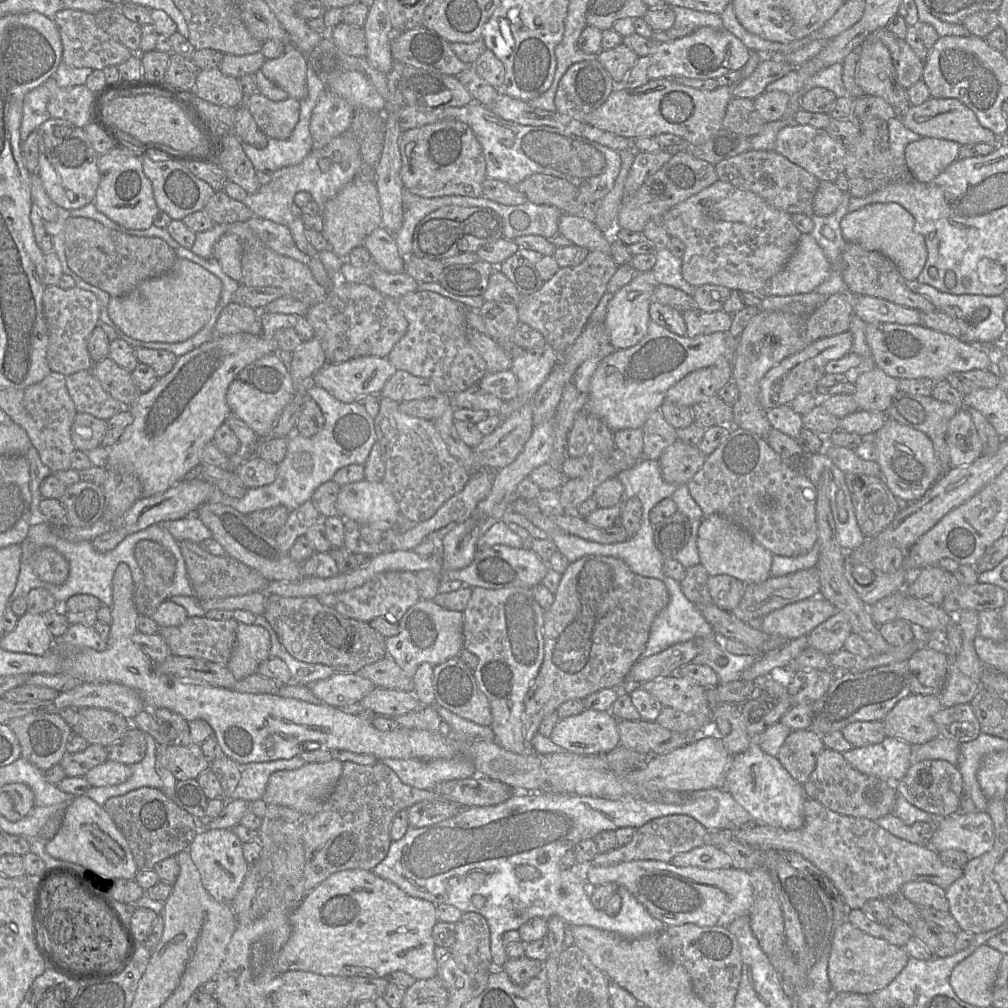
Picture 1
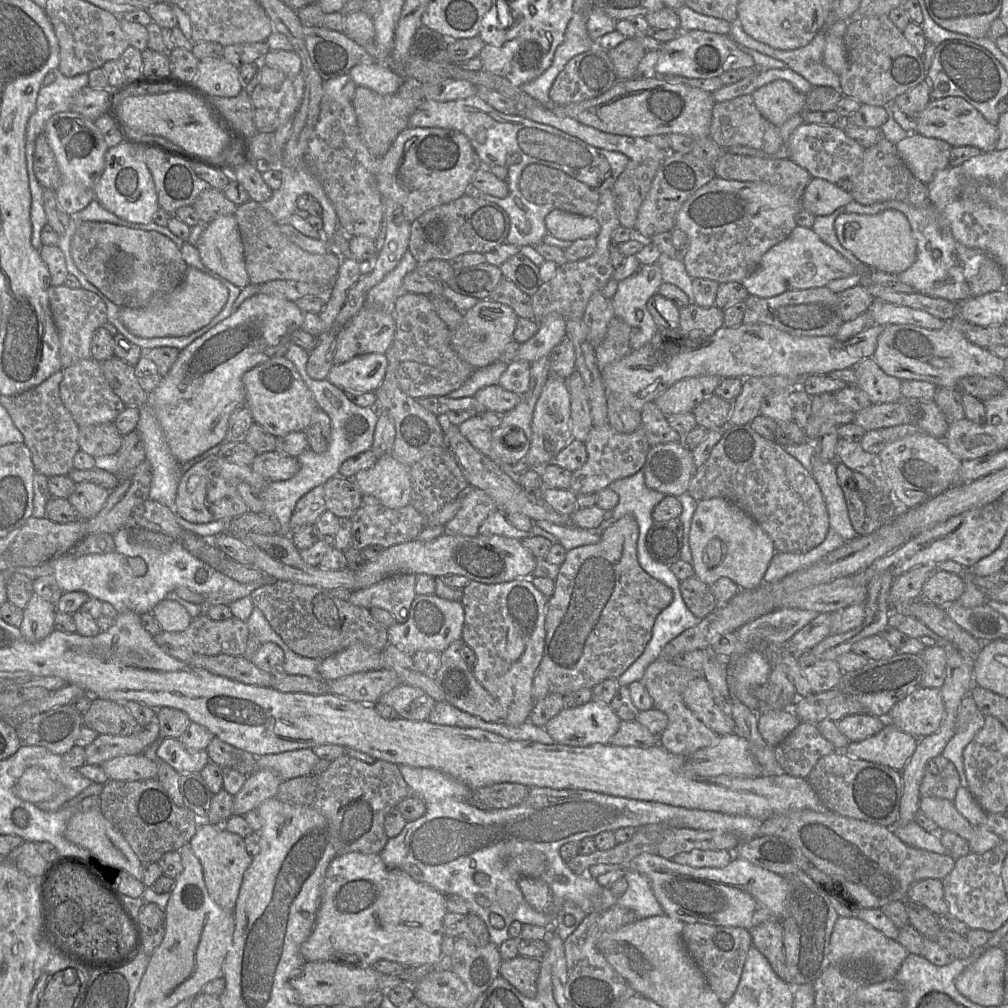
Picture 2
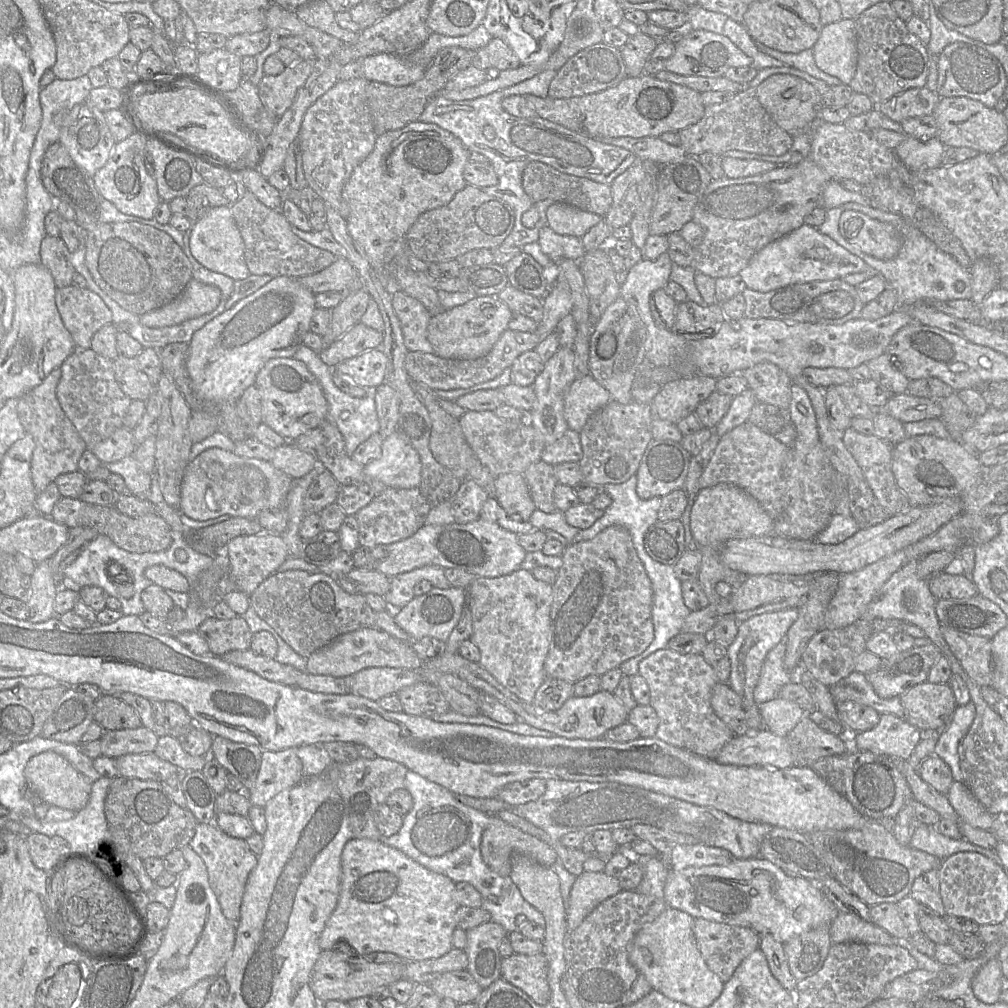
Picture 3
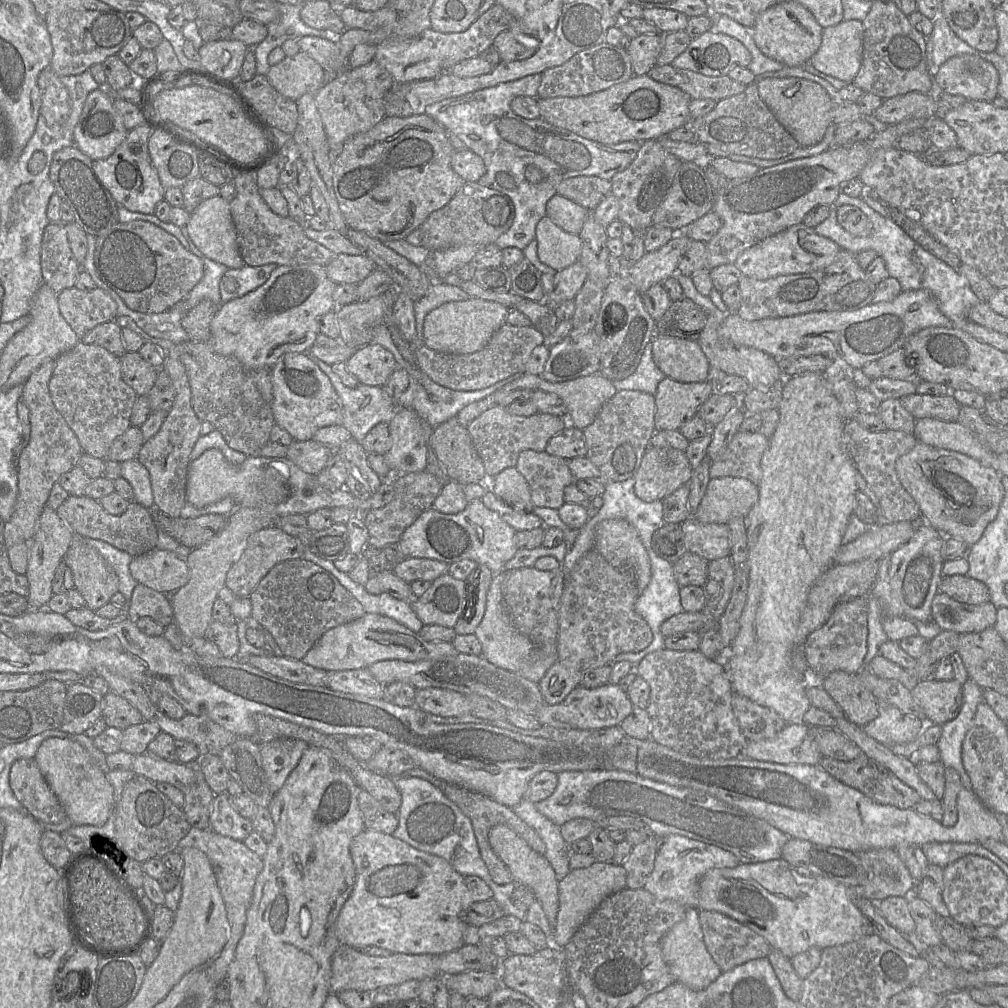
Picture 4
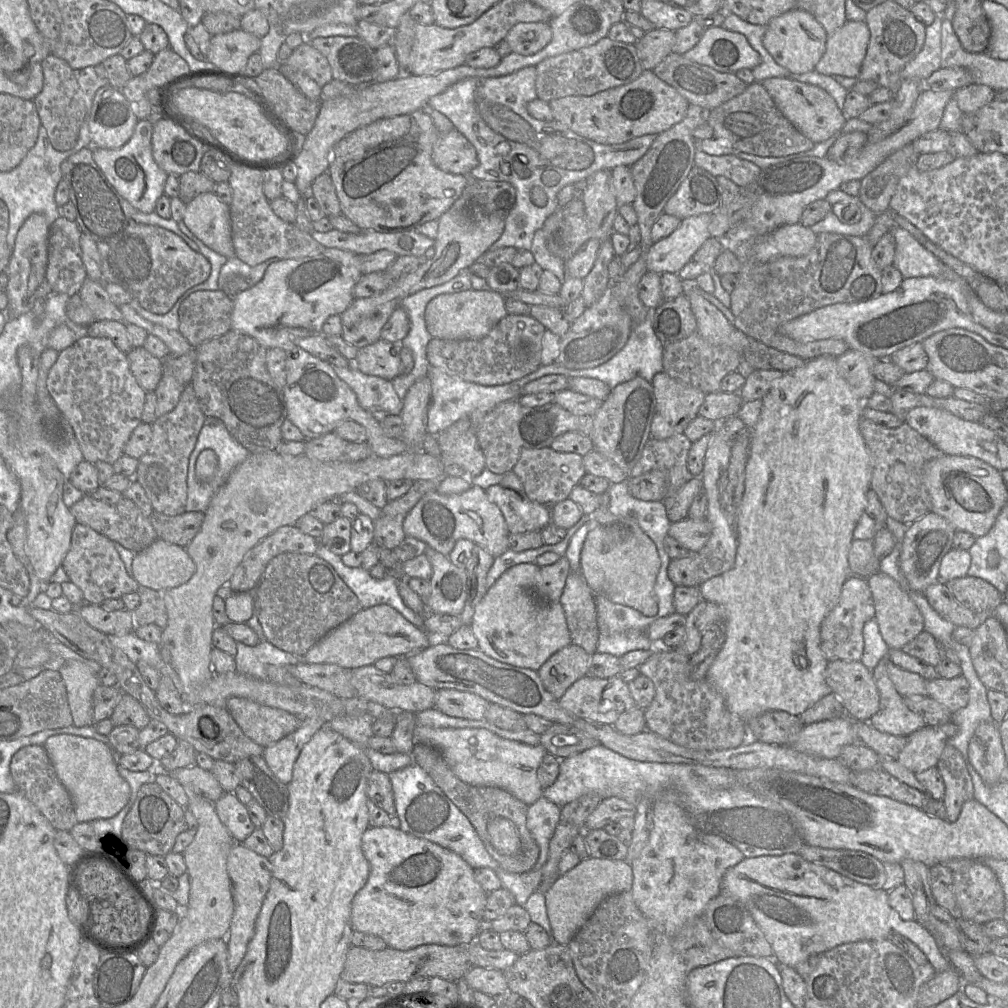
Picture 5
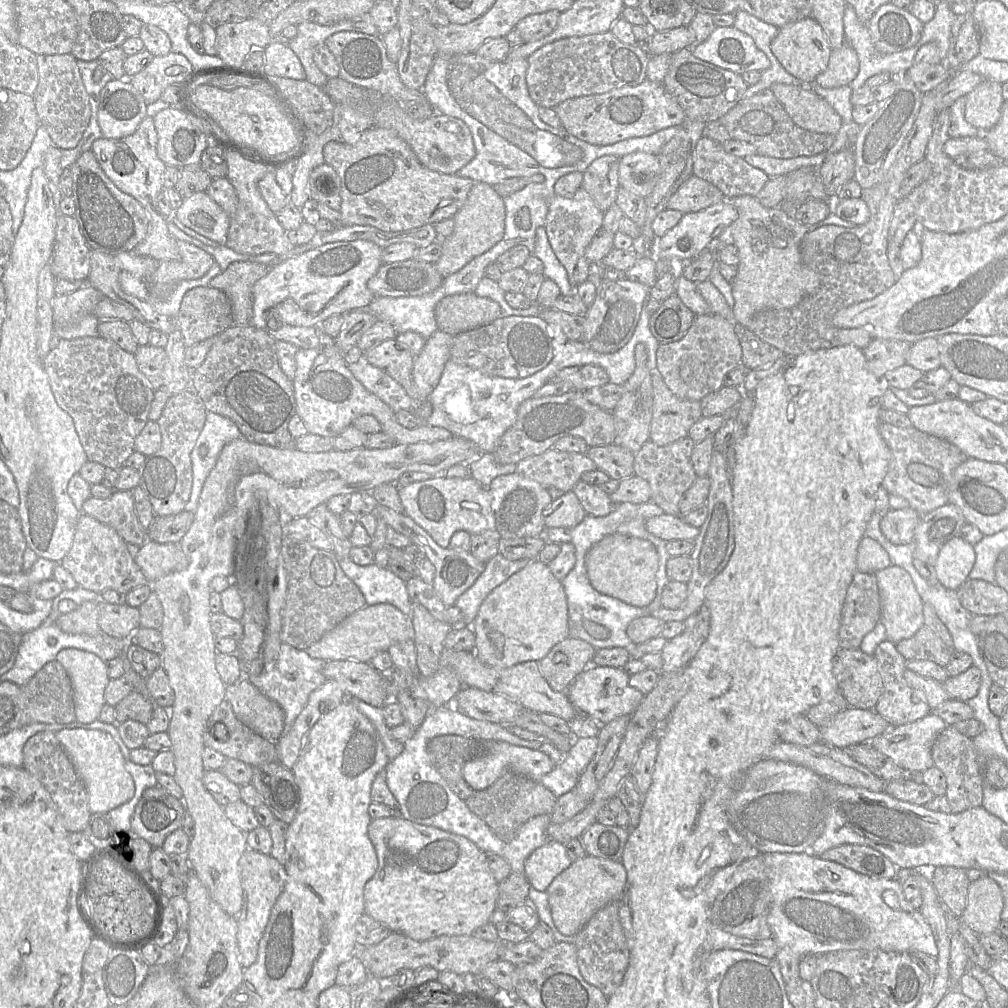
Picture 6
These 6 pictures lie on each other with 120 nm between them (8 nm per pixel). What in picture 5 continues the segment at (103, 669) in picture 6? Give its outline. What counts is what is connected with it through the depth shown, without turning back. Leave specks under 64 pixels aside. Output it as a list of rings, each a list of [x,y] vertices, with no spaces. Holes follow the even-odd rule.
[[[66,660],[59,672],[65,684],[73,725],[93,725],[92,697],[100,685],[96,672],[78,660]]]

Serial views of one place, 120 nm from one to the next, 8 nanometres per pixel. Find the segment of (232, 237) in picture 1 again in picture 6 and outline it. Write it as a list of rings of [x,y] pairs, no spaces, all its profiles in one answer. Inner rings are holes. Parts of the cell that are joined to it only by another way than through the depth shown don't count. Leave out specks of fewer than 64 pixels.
[[[206,191],[183,198],[176,216],[198,234],[226,245],[230,217]]]

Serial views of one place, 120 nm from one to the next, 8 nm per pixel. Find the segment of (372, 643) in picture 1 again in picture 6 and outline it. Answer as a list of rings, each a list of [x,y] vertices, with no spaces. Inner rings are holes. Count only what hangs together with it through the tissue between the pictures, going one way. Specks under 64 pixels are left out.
[[[283,537],[281,556],[288,578],[285,605],[281,610],[282,643],[287,643],[299,650],[306,650],[352,613],[367,605],[360,589],[341,569],[334,551],[318,549],[299,537]]]

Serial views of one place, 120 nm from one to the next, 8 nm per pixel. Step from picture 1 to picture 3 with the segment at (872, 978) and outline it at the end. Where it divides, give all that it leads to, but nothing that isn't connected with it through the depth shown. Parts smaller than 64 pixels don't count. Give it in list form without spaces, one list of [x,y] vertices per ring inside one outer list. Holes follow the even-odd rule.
[[[839,913],[830,925],[832,944],[860,942],[865,944],[897,944],[895,937],[883,928],[860,919],[854,914]]]

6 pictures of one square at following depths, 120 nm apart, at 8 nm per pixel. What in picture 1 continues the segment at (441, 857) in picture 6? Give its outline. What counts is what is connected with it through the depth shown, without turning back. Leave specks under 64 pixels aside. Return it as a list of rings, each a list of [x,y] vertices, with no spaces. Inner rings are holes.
[[[352,869],[343,870],[330,875],[326,880],[314,888],[293,910],[289,915],[289,923],[291,934],[288,941],[280,951],[277,968],[278,972],[285,973],[287,971],[309,971],[320,975],[333,975],[343,977],[370,977],[370,978],[386,978],[386,976],[395,971],[403,971],[414,977],[415,980],[429,979],[438,975],[439,962],[435,958],[435,942],[432,931],[438,922],[436,917],[436,907],[434,903],[425,899],[416,898],[408,895],[394,883],[380,878],[371,870]]]

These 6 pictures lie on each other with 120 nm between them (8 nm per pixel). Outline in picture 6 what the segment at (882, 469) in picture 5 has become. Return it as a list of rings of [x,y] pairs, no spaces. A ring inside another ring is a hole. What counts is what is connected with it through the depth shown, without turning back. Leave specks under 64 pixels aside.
[[[881,422],[879,432],[891,451],[887,473],[881,483],[889,494],[897,495],[909,503],[909,507],[920,515],[926,515],[930,511],[948,503],[949,485],[955,469],[968,457],[954,444],[934,435],[922,432],[910,426],[901,428],[889,423]]]

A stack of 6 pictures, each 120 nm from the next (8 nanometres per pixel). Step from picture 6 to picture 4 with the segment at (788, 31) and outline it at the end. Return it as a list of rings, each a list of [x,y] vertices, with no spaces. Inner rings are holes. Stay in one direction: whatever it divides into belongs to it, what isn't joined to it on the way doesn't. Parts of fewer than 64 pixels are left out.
[[[794,1],[769,7],[758,15],[753,28],[754,41],[761,52],[786,67],[800,67],[809,62],[822,42],[823,28],[808,9]]]

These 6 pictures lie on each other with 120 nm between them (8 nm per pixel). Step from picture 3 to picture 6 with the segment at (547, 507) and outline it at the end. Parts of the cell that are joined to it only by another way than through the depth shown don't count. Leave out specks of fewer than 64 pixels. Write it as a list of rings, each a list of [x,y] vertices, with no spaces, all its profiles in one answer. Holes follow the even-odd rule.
[[[550,448],[516,463],[516,473],[538,482],[545,489],[555,487],[568,492],[580,481],[584,472],[596,470],[587,454]]]

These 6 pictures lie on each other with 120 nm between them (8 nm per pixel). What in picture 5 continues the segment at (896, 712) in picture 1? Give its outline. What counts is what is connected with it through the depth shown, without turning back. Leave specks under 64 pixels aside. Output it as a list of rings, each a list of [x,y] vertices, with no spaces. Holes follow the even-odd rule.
[[[961,674],[953,679],[934,678],[926,682],[927,696],[945,706],[953,714],[969,701],[969,683]]]

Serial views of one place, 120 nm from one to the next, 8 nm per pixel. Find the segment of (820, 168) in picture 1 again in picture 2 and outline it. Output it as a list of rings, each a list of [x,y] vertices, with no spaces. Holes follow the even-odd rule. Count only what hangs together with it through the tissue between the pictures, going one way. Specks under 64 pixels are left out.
[[[803,123],[791,133],[788,139],[788,157],[806,169],[812,177],[836,183],[842,178],[850,178],[858,170],[863,157],[864,147],[849,138],[842,126],[824,126]]]

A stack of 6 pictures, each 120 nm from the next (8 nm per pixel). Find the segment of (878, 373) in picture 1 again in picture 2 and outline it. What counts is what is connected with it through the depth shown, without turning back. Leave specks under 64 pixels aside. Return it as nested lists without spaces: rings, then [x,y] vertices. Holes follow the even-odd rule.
[[[874,357],[863,359],[854,367],[856,386],[864,391],[872,404],[897,402],[901,396],[901,380],[886,374]]]

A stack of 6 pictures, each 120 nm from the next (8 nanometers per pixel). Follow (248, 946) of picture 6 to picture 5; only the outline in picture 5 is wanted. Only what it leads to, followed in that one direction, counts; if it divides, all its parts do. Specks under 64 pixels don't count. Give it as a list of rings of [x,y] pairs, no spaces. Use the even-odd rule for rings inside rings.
[[[235,843],[227,858],[227,870],[232,882],[234,913],[226,942],[228,947],[228,966],[232,973],[242,962],[249,942],[255,934],[255,925],[263,901],[270,887],[272,864],[269,858],[259,855],[243,843]]]

